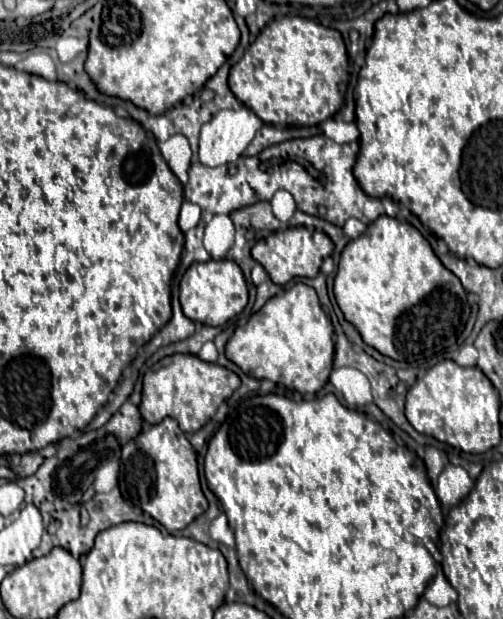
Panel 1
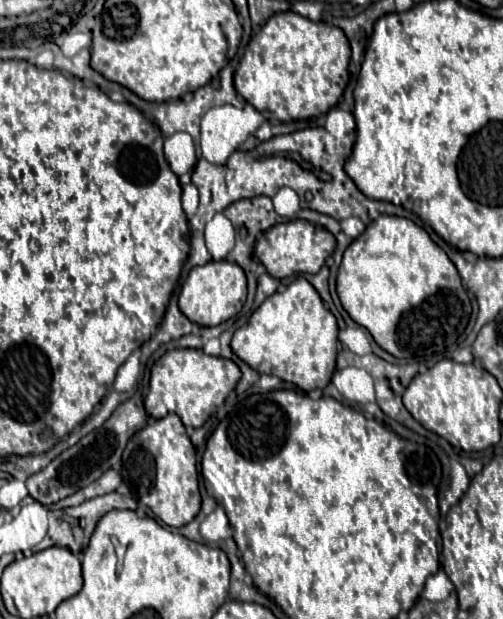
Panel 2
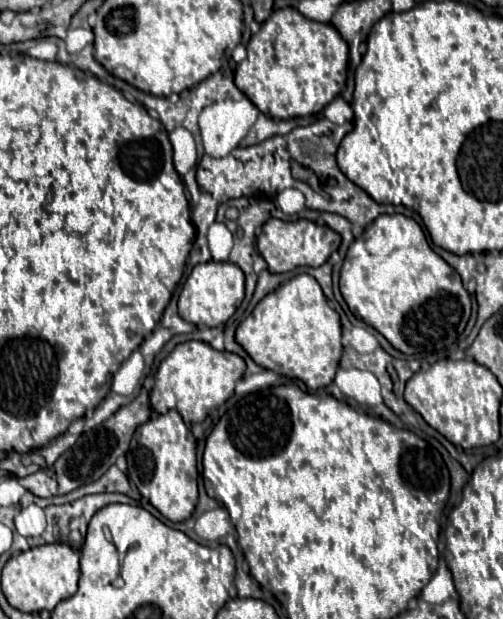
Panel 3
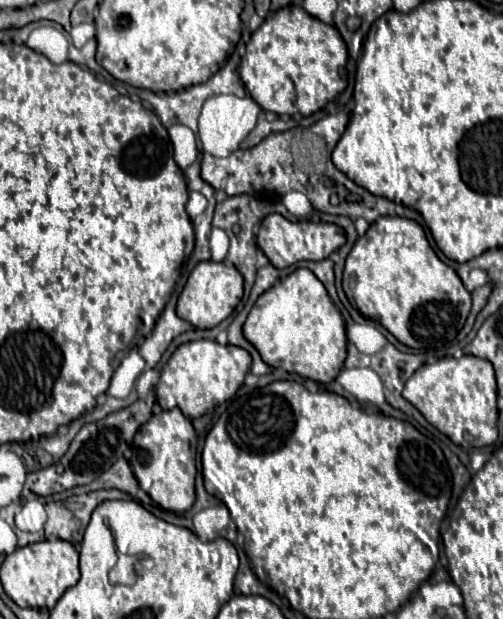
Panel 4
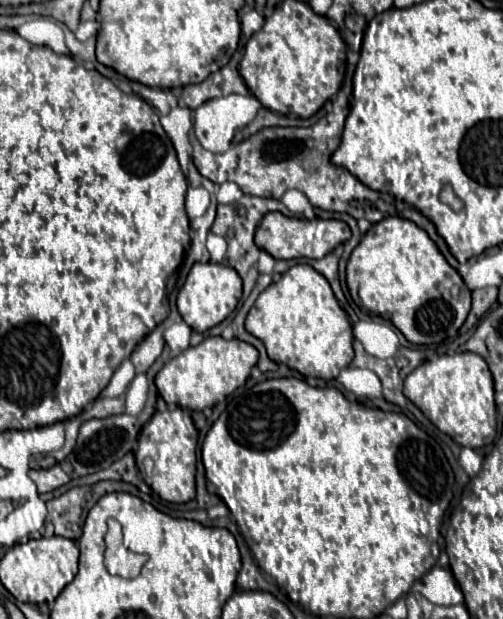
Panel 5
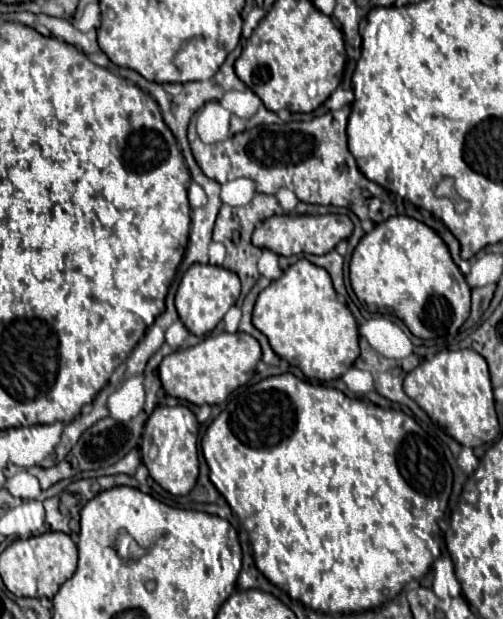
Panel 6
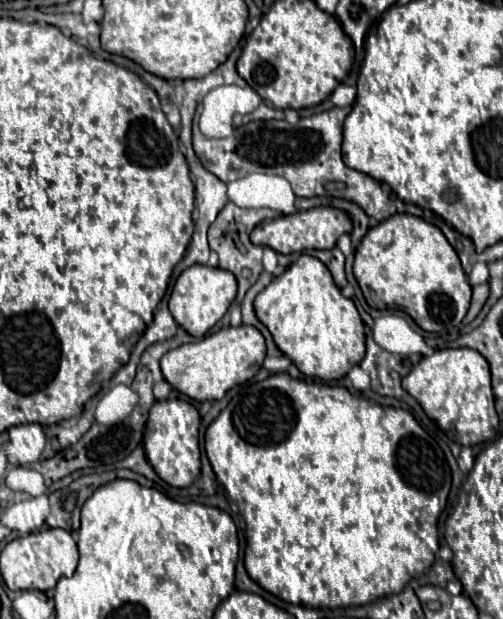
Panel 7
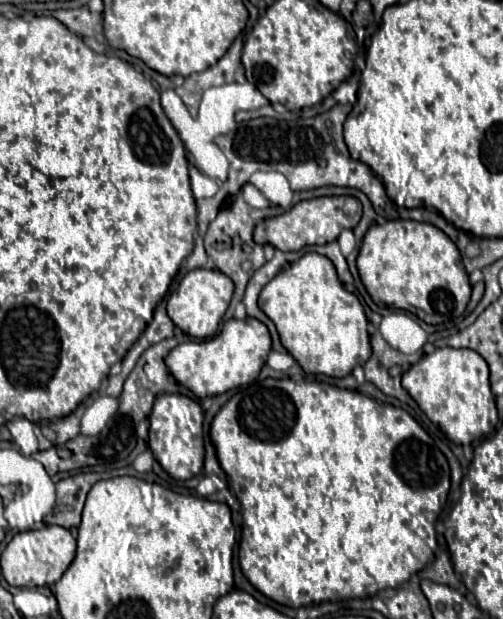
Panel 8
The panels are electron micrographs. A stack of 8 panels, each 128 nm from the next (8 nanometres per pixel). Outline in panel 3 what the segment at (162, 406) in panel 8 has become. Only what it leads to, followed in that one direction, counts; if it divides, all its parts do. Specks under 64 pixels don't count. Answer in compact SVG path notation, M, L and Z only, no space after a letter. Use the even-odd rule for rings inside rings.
M168 410L136 428L126 458L128 478L160 514L172 522L182 522L192 516L198 502L196 438L176 410Z

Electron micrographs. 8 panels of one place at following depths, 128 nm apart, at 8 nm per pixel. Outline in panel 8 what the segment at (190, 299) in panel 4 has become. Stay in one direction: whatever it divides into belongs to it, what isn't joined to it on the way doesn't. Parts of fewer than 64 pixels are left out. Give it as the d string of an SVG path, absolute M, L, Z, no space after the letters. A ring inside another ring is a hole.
M196 268L188 272L180 286L170 294L168 298L168 316L170 320L188 336L192 338L210 338L216 334L220 320L230 304L234 292L234 284L228 276L224 276L220 270L206 270L206 268Z

